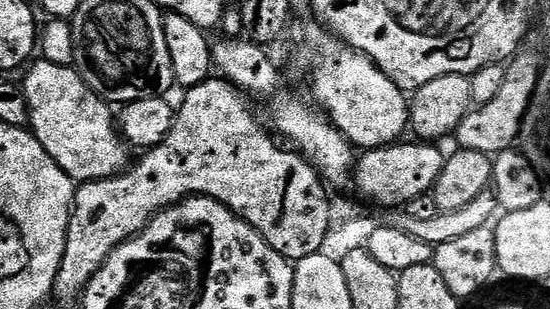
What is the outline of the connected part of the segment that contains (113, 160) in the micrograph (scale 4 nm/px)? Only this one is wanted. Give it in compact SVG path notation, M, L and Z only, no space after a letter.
M42 61L42 64L34 71L34 83L38 86L38 95L36 91L36 99L42 102L42 119L46 122L46 135L45 138L48 140L48 146L50 154L57 159L58 164L65 169L71 177L76 181L93 181L96 179L111 179L114 175L121 175L123 171L127 170L131 166L132 160L130 160L131 148L128 146L127 140L124 138L123 132L120 130L119 124L116 122L116 111L113 111L96 92L90 88L90 83L85 79L84 76L78 72L77 66L65 67L59 63L51 63L49 61Z

